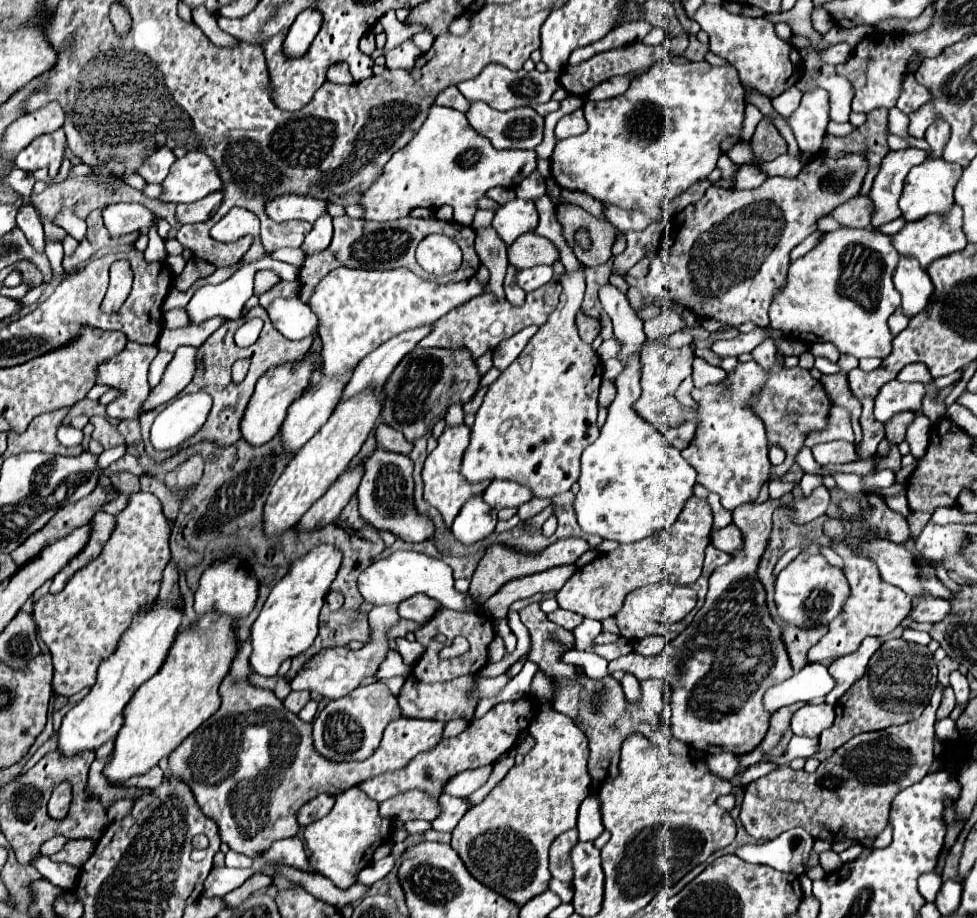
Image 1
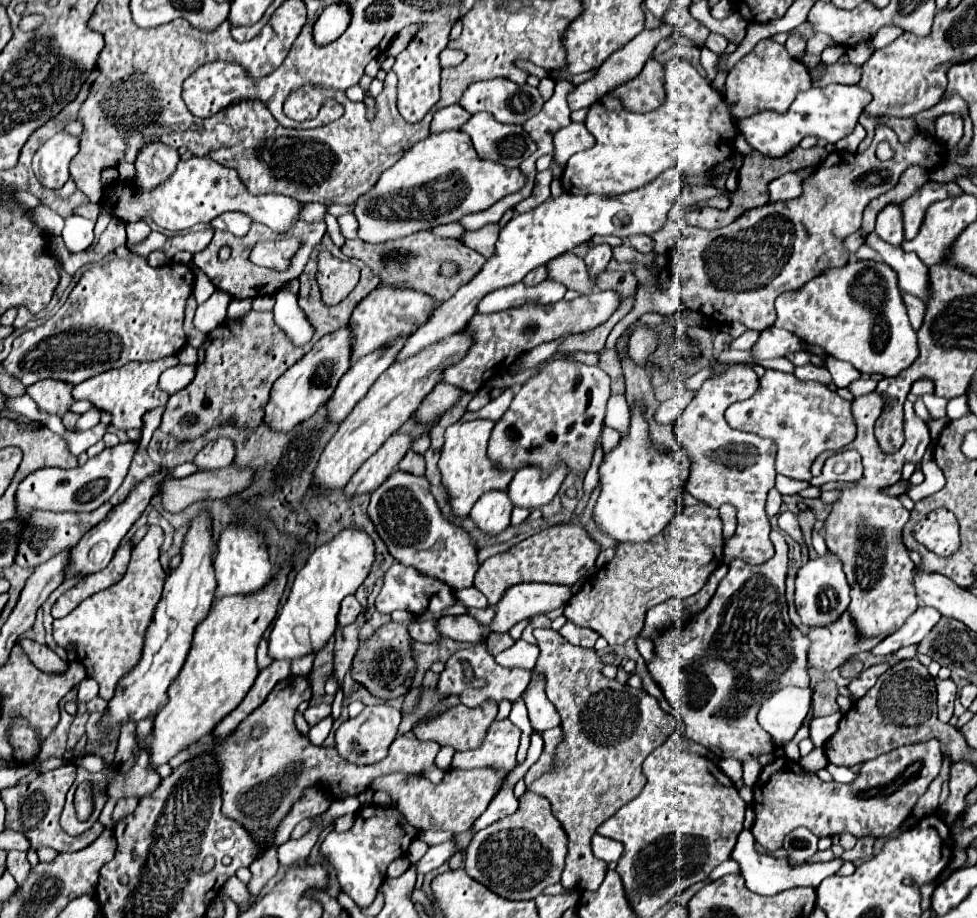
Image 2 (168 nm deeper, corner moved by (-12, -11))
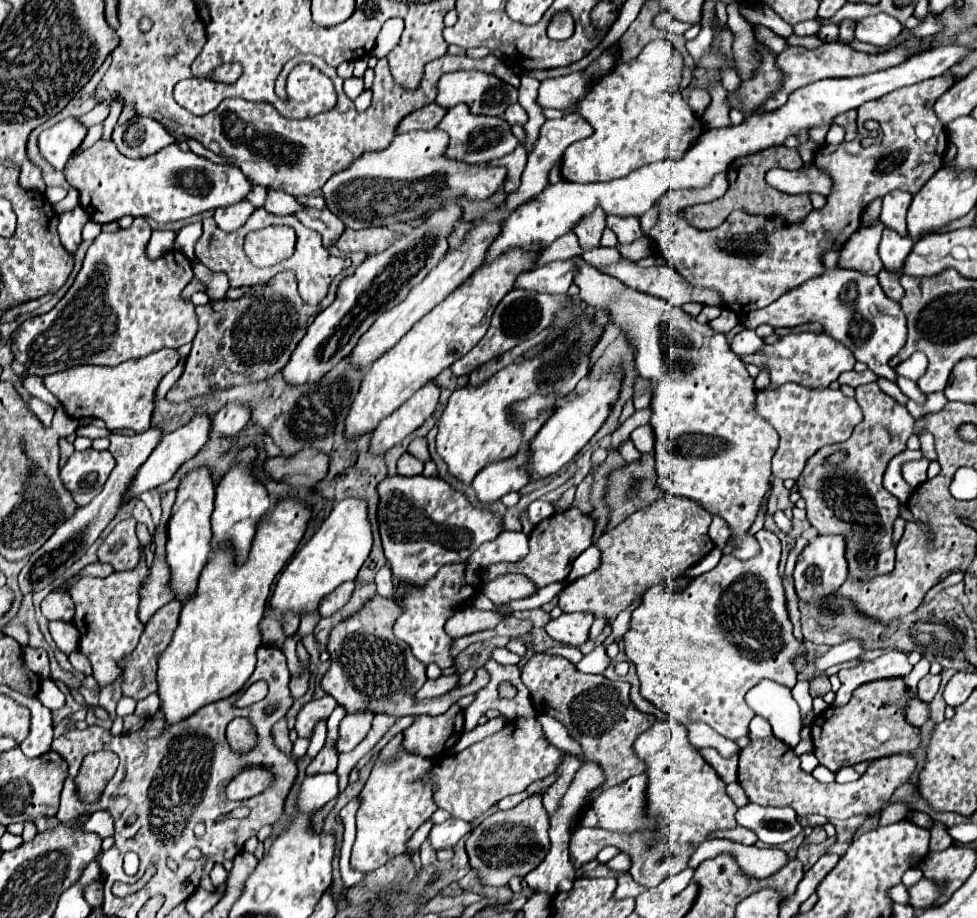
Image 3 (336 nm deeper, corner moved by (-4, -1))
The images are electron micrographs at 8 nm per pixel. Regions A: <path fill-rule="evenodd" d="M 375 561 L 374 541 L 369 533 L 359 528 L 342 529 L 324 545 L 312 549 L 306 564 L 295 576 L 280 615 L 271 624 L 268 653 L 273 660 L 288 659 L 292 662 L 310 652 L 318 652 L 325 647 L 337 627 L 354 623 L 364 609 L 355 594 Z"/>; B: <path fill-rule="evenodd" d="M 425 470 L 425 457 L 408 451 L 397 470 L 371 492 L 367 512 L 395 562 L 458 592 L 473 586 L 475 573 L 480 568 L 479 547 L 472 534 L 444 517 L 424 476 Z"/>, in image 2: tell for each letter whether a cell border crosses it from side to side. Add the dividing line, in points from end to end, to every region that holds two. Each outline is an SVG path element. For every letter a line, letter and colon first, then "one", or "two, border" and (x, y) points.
A: two, border (354, 594), (348, 594), (340, 602), (336, 616), (339, 626)
B: two, border (398, 468), (408, 473), (423, 476)

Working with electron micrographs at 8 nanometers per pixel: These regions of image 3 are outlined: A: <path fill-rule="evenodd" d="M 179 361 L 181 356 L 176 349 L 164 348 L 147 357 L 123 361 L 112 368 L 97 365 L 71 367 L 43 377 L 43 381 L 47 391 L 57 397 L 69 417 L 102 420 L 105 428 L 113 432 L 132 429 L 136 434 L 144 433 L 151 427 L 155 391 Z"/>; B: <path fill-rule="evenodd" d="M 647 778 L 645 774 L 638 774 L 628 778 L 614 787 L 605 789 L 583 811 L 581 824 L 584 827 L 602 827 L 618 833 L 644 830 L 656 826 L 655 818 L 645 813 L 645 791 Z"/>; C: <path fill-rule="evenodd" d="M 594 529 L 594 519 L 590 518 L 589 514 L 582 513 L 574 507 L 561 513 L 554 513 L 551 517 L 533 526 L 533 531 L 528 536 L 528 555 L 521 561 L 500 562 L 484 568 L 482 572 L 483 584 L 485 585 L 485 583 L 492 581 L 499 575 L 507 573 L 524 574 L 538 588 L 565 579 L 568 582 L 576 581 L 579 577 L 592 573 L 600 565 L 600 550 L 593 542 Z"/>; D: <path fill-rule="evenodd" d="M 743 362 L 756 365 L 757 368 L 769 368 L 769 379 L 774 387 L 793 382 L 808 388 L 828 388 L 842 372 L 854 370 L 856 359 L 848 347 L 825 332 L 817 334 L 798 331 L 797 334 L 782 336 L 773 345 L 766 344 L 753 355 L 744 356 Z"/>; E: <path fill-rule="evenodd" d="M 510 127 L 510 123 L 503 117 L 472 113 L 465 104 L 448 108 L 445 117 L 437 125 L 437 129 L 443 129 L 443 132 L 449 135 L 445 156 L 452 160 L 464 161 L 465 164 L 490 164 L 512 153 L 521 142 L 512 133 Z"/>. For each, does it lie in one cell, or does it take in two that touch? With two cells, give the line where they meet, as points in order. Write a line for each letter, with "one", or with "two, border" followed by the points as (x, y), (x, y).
A: one
B: one
C: two, border (593, 542), (572, 562), (566, 577), (567, 579)
D: one
E: one

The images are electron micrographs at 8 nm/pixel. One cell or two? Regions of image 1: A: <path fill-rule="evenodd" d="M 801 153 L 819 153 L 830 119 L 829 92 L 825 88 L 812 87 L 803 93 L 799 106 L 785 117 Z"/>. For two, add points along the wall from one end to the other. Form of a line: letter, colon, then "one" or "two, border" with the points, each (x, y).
A: one

